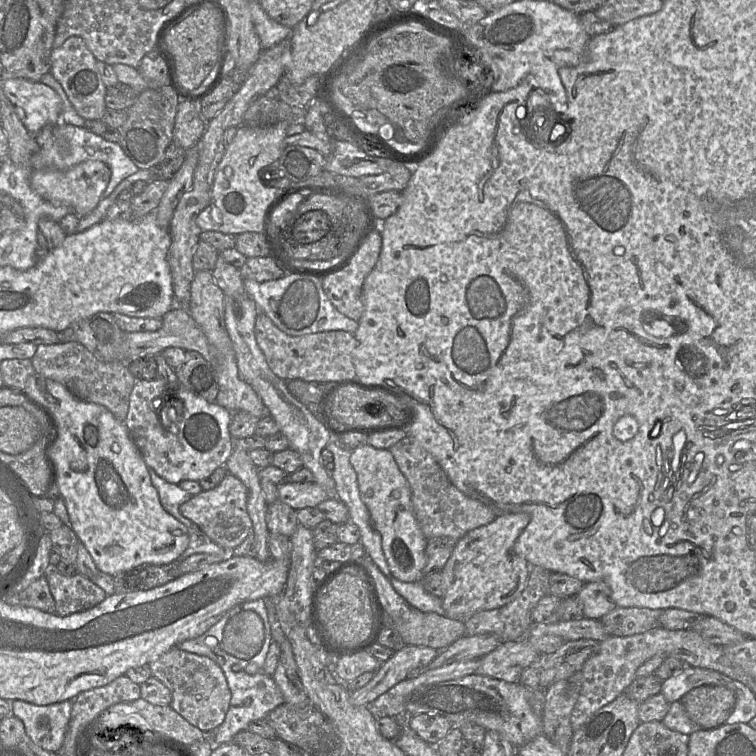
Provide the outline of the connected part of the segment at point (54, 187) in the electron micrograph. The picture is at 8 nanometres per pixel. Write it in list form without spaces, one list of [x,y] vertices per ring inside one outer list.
[[[85,161],[67,170],[41,169],[33,171],[30,178],[32,189],[42,198],[55,205],[71,208],[79,218],[91,213],[103,198],[111,177],[110,168],[101,161]]]

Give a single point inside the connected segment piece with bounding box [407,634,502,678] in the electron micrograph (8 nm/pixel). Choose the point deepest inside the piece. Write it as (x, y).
(467, 647)

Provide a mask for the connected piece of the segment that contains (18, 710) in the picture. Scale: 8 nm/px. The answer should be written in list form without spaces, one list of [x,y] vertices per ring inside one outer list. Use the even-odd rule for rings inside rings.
[[[14,700],[11,704],[13,715],[23,722],[30,739],[46,751],[58,752],[64,742],[72,701],[39,706]]]

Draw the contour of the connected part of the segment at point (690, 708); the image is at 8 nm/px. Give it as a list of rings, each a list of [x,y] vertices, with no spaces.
[[[720,686],[696,687],[680,701],[689,719],[701,729],[713,729],[726,723],[736,702],[734,693]]]

